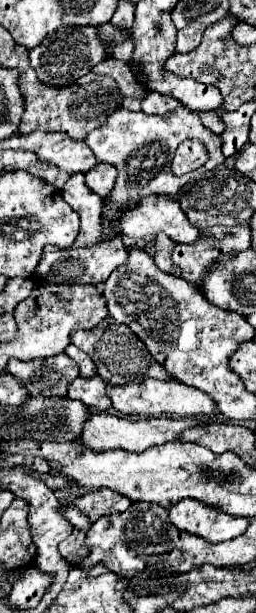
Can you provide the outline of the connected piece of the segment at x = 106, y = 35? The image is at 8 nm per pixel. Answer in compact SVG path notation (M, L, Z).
M103 23L103 25L97 25L95 29L97 29L97 37L99 37L101 45L105 47L107 57L113 57L113 47L115 47L117 43L123 43L123 41L127 41L127 39L133 37L131 31L119 29L119 27L115 27L113 23Z

